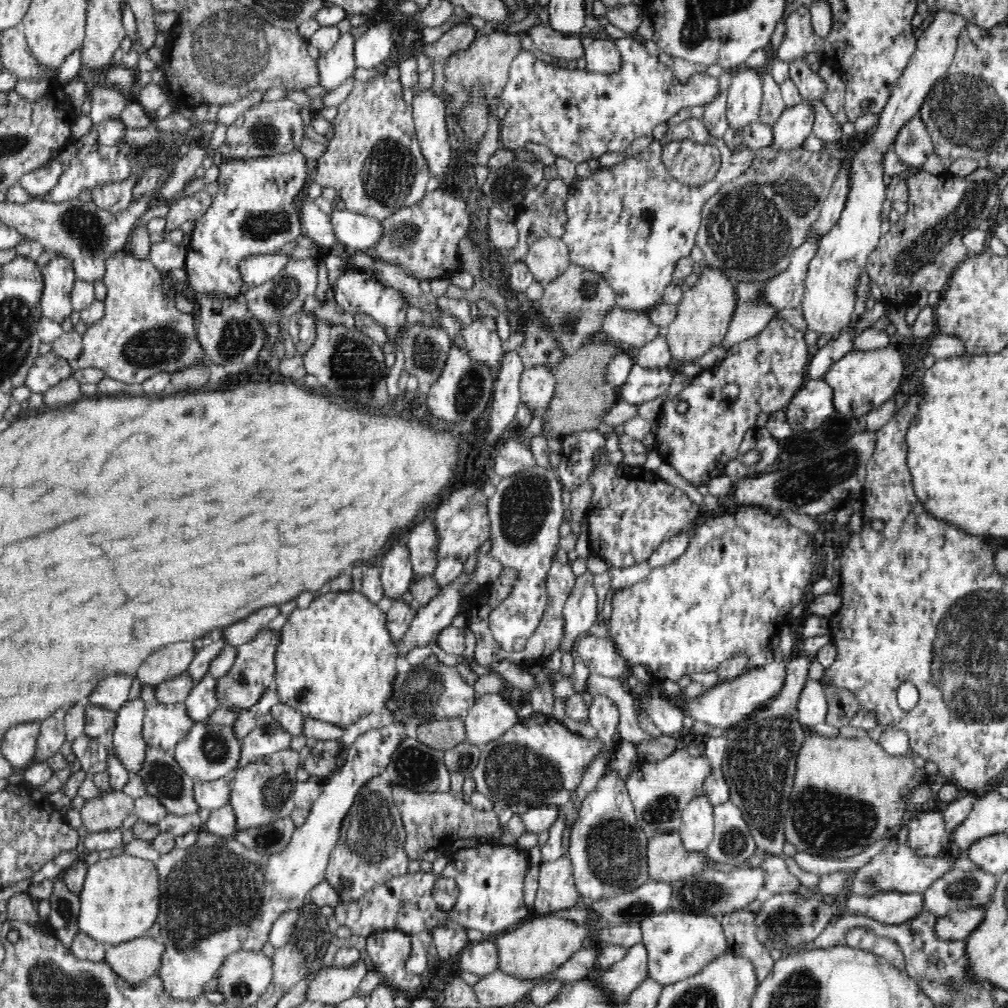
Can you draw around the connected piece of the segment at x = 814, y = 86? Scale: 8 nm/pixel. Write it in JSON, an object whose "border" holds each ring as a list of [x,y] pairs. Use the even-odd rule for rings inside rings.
{"border":[[[800,58],[800,60],[794,60],[789,65],[789,78],[796,85],[805,102],[823,101],[828,85],[818,73],[810,69],[807,60]]]}

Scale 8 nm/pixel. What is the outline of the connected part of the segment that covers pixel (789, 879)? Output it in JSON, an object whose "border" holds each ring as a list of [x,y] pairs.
{"border":[[[770,855],[758,867],[764,871],[761,895],[781,895],[800,888],[800,881],[788,871],[783,855]]]}

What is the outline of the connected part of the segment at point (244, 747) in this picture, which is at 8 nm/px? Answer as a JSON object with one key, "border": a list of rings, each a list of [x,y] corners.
{"border":[[[271,713],[258,716],[254,730],[241,742],[240,760],[236,768],[242,768],[256,759],[274,755],[290,748],[292,733],[289,733]]]}

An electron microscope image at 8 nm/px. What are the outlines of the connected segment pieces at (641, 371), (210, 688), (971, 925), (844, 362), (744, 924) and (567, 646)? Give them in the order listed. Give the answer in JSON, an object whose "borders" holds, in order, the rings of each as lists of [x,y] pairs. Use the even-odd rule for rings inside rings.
{"borders":[[[[638,363],[632,365],[624,384],[616,388],[618,398],[630,404],[640,404],[663,395],[675,371],[670,367],[648,369]]],[[[206,673],[188,693],[184,702],[187,715],[194,722],[206,721],[219,707],[216,699],[216,679]]],[[[980,904],[976,908],[962,911],[951,911],[946,916],[939,917],[935,924],[935,931],[940,937],[948,940],[964,941],[970,932],[976,930],[985,919],[987,905]]],[[[892,346],[870,349],[867,351],[853,350],[834,362],[825,372],[824,381],[832,387],[833,405],[843,416],[860,417],[866,415],[886,400],[892,399],[897,393],[902,380],[902,358]]],[[[744,908],[741,911],[721,915],[718,919],[727,944],[751,960],[755,965],[758,981],[764,980],[764,977],[772,971],[775,962],[770,957],[769,949],[757,939],[754,913]]],[[[590,572],[579,576],[568,600],[563,604],[564,635],[559,647],[562,654],[572,652],[578,636],[588,632],[592,624],[598,622],[601,598],[597,596],[593,578]]]]}

